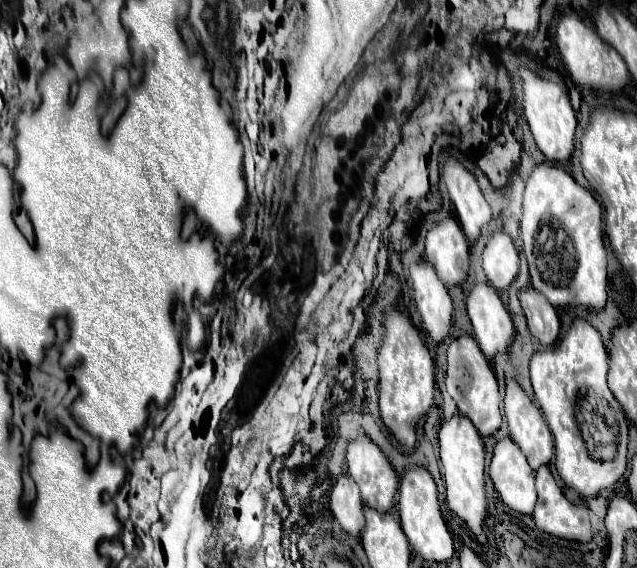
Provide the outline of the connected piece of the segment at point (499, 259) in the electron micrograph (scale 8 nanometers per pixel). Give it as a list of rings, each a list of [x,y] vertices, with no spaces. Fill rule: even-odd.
[[[507,233],[491,235],[483,249],[483,271],[497,291],[507,289],[517,277],[519,253]]]

